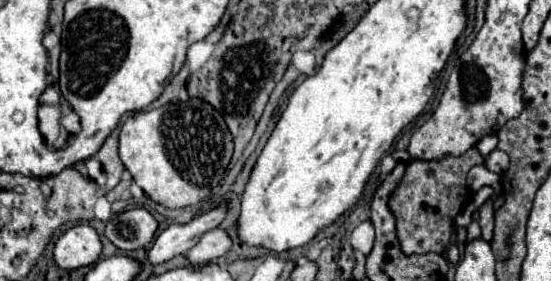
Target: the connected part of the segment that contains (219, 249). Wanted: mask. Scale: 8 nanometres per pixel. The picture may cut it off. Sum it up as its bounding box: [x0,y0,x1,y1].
[187,228,231,264]

